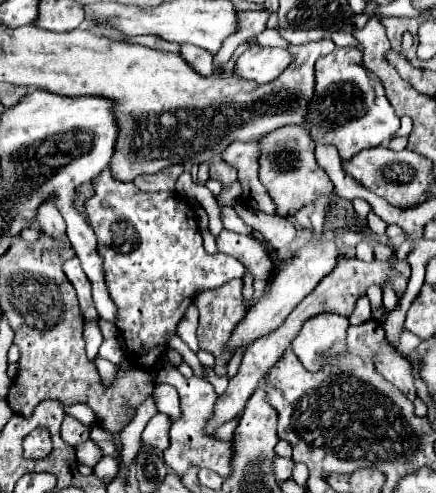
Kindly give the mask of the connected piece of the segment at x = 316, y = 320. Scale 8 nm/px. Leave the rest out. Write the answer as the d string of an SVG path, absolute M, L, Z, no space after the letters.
M319 313L299 329L291 347L305 369L317 371L323 365L323 357L347 351L347 317L335 313Z

